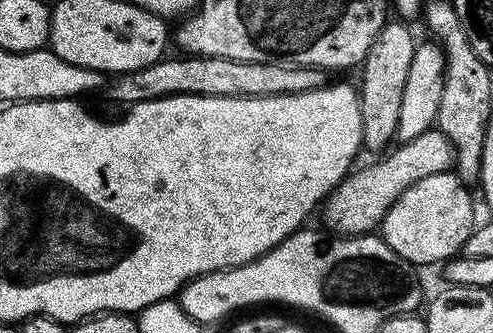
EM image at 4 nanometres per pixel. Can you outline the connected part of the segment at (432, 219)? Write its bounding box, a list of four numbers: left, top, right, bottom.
[380,171,475,266]

